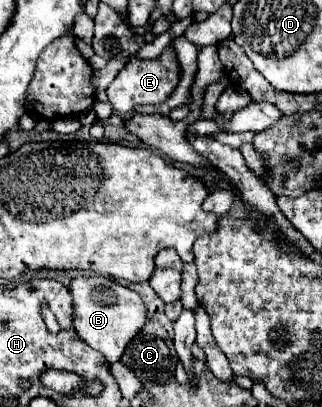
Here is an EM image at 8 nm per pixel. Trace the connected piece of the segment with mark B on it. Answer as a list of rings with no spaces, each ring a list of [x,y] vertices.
[[[76,276],[70,280],[68,286],[72,294],[72,308],[74,308],[74,328],[80,340],[84,340],[90,348],[102,352],[110,364],[120,360],[128,340],[140,332],[146,320],[146,306],[140,296],[106,276]]]

